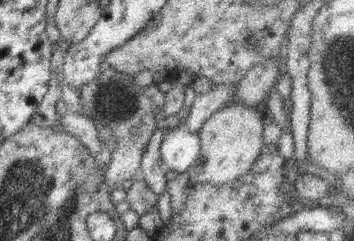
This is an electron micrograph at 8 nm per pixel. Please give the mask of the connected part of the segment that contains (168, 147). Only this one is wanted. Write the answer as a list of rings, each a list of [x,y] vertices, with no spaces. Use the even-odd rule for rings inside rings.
[[[184,126],[174,127],[162,138],[160,156],[168,171],[187,171],[199,157],[200,139],[197,133],[188,132]]]

